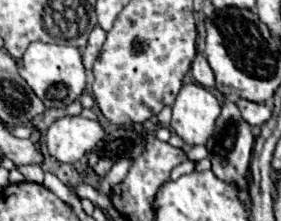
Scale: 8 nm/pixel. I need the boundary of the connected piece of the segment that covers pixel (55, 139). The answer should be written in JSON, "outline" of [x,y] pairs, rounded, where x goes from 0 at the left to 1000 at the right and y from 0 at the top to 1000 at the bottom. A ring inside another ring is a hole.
{"outline":[[[235,525],[206,534],[157,606],[164,670],[178,706],[214,733],[263,742],[320,688],[342,643],[356,643],[370,588],[349,552],[306,543],[292,525]]]}

